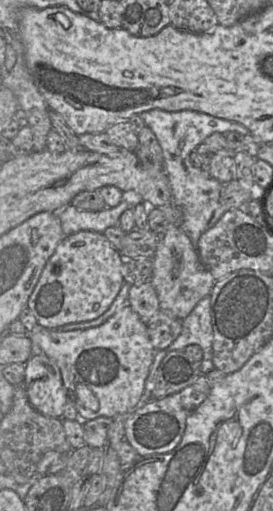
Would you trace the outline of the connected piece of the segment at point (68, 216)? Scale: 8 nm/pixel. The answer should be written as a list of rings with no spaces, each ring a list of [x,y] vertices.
[[[123,199],[115,207],[107,207],[101,211],[80,210],[68,205],[57,214],[64,235],[71,235],[80,231],[103,233],[109,227],[118,226],[121,214],[130,208]]]

